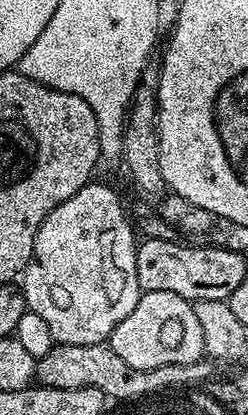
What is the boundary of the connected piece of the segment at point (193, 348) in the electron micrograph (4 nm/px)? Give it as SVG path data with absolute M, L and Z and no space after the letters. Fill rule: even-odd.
M150 290L141 293L138 304L118 328L108 337L111 346L130 368L156 370L162 365L187 365L201 361L204 351L204 334L192 308L193 303L169 290Z

